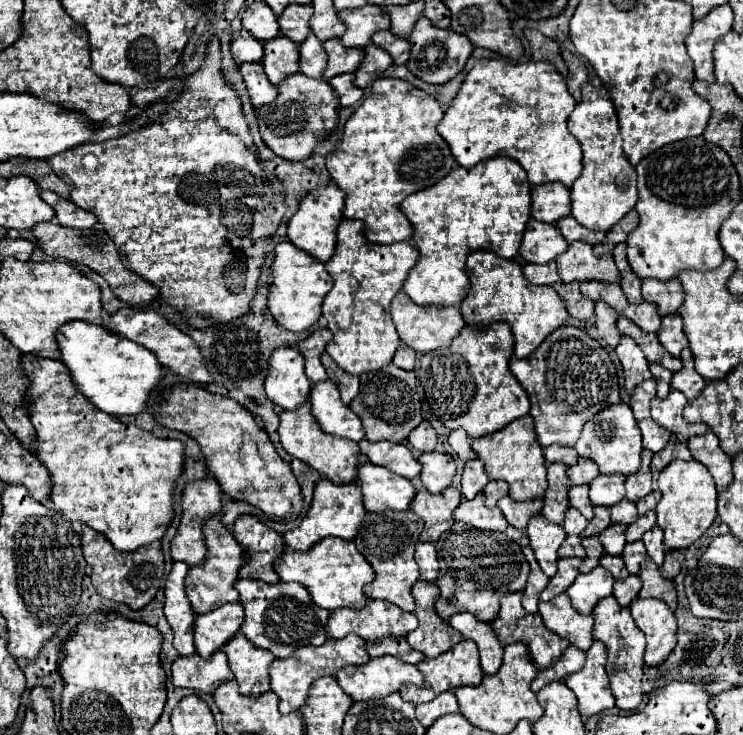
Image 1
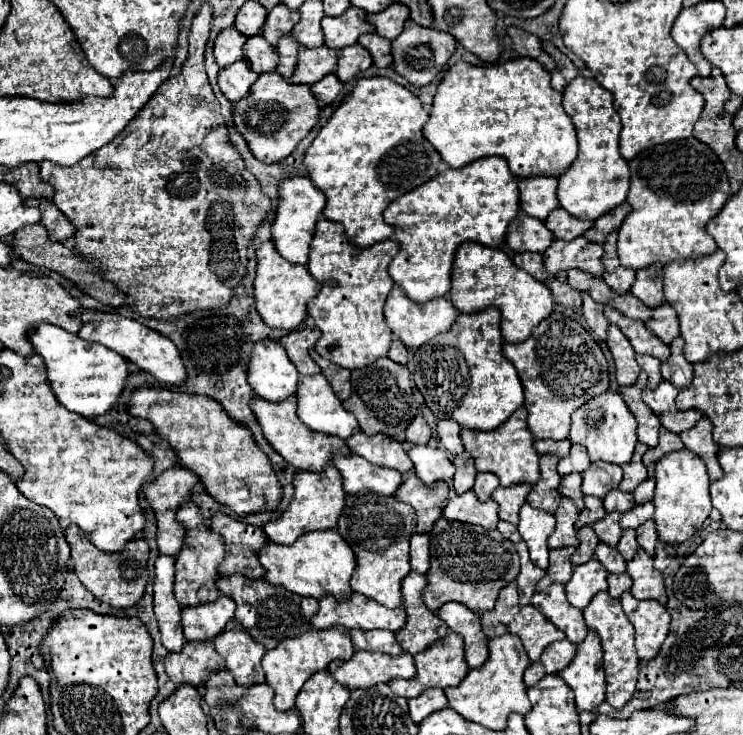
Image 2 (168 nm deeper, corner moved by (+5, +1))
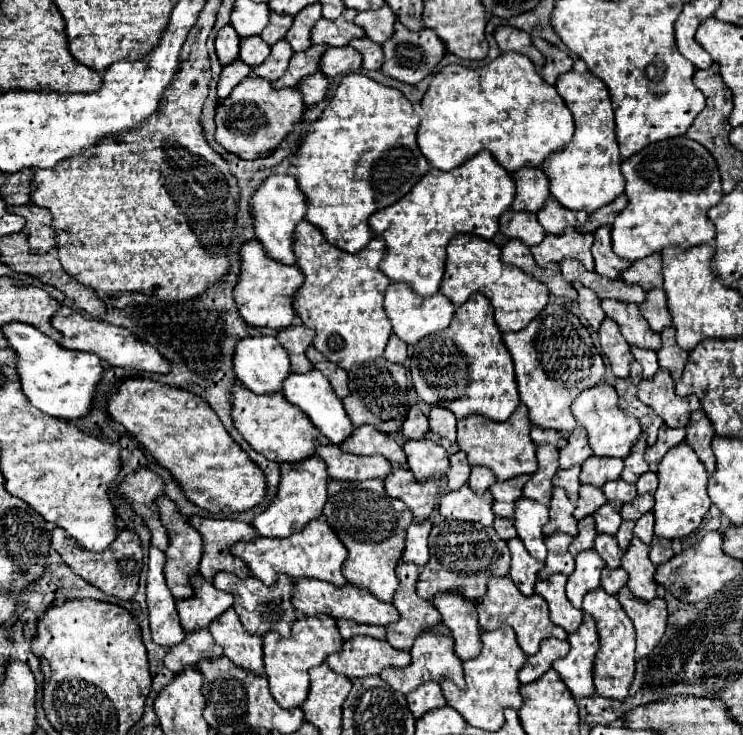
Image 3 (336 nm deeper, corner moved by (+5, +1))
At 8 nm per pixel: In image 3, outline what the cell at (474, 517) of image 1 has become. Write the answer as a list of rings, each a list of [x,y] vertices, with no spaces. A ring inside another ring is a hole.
[[[461,486],[459,490],[445,494],[439,502],[439,514],[443,518],[453,518],[453,520],[481,522],[483,526],[493,526],[495,518],[491,510],[491,498],[477,496],[475,492],[471,492],[469,486]]]

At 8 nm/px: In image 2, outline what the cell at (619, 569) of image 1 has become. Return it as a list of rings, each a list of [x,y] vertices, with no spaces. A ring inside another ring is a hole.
[[[599,544],[595,550],[595,558],[599,558],[601,564],[607,568],[607,572],[611,572],[611,574],[623,574],[625,572],[625,560],[617,548],[611,548],[607,544]]]

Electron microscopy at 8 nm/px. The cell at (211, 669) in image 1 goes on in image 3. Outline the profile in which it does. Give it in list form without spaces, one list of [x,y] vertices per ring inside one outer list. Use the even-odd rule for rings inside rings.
[[[203,628],[197,632],[189,632],[181,644],[169,648],[169,652],[165,654],[165,666],[177,674],[185,666],[195,666],[201,658],[221,656],[221,654],[223,650],[215,644],[211,632]]]

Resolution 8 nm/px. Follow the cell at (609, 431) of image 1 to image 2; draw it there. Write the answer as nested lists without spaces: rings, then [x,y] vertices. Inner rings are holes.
[[[605,392],[603,396],[595,396],[595,400],[589,400],[575,412],[571,418],[571,430],[569,430],[569,442],[571,444],[583,444],[589,452],[591,462],[603,460],[611,464],[627,464],[633,456],[635,444],[637,444],[637,420],[623,402],[623,398],[617,392]]]

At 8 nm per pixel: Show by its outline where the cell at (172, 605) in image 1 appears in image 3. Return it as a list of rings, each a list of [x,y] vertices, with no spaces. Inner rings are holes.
[[[159,548],[149,550],[149,572],[147,572],[147,608],[153,642],[159,646],[177,646],[185,638],[185,630],[179,624],[175,610],[175,598],[171,596],[163,576],[165,554]]]

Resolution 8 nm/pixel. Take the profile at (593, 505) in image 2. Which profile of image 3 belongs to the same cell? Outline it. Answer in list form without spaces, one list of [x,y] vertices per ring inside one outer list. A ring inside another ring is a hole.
[[[583,484],[579,488],[579,500],[577,500],[577,508],[573,512],[573,516],[577,520],[593,514],[597,508],[601,508],[601,504],[605,504],[607,498],[603,494],[601,488],[595,488],[595,486],[589,486],[589,484]]]

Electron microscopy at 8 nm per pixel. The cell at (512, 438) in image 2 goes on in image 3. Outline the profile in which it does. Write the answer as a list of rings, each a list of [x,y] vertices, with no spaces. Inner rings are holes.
[[[519,404],[519,408],[505,422],[493,422],[483,416],[467,416],[467,420],[457,422],[457,444],[467,454],[471,466],[487,466],[493,470],[497,480],[509,480],[521,474],[533,474],[537,468],[535,444],[529,436],[531,422],[527,416],[527,408]]]

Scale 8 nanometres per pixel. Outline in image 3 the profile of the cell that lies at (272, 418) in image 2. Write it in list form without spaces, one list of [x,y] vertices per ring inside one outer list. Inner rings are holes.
[[[235,384],[231,392],[231,418],[237,432],[249,442],[249,446],[273,462],[303,460],[313,454],[319,444],[317,428],[301,408],[285,400],[283,392],[255,394],[249,388]]]

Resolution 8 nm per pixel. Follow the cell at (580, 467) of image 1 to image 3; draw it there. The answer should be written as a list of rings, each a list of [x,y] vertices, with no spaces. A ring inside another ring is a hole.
[[[575,428],[567,438],[567,444],[563,448],[559,448],[559,464],[561,464],[561,468],[583,464],[591,454],[593,454],[593,450],[587,442],[587,430]]]

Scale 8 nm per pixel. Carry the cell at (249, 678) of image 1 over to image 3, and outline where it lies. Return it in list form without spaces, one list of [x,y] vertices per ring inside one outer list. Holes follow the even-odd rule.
[[[229,608],[219,618],[215,618],[209,626],[209,632],[213,634],[215,642],[225,650],[225,656],[233,664],[249,672],[263,674],[261,636],[247,632],[233,608]]]

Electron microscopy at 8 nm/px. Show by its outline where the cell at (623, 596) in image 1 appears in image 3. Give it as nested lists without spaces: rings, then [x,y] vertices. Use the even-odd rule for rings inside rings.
[[[603,568],[603,572],[601,572],[603,590],[607,590],[609,594],[617,594],[619,588],[623,588],[625,584],[627,584],[627,572],[623,568],[617,568],[617,570]]]

